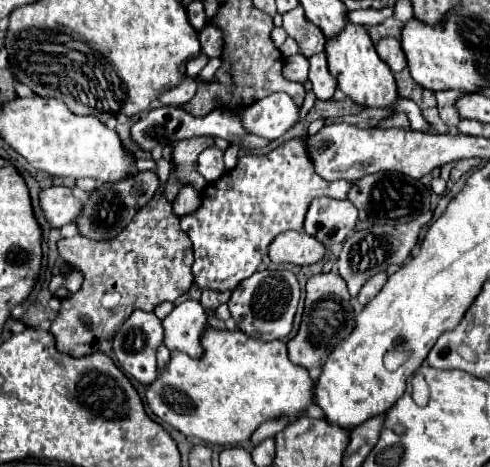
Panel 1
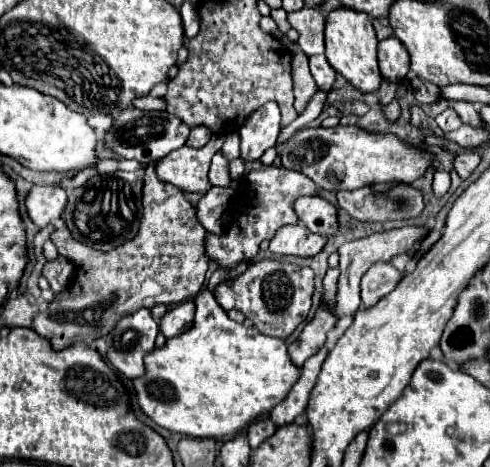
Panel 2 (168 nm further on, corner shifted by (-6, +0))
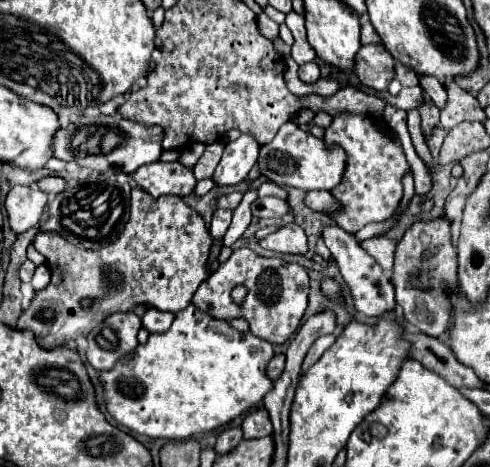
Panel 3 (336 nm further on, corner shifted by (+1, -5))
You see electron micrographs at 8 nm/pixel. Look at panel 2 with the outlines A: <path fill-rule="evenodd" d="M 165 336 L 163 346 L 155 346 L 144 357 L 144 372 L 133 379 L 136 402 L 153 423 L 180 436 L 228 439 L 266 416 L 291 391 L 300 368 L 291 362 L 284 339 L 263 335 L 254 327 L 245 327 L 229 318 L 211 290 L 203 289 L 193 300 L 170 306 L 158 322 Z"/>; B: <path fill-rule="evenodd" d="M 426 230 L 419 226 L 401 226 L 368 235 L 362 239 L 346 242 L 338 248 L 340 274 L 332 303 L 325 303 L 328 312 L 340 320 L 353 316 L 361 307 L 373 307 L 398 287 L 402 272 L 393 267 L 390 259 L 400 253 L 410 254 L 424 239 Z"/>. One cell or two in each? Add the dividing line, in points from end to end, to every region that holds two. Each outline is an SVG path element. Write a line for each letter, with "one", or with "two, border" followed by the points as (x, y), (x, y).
A: two, border (193, 300), (194, 312), (190, 326), (177, 335), (166, 339)
B: two, border (389, 262), (377, 260), (362, 275), (359, 282), (359, 295), (362, 306)

